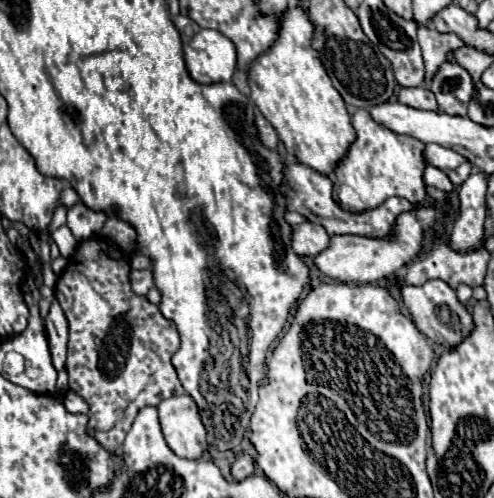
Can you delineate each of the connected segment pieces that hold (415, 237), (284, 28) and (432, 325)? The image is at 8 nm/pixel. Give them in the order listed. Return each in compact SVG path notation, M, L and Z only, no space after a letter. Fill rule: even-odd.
M422 206L412 208L398 216L394 232L388 238L364 238L364 236L332 236L326 250L322 250L314 264L316 268L338 282L354 282L354 284L368 284L376 280L384 280L390 274L400 272L424 246L424 230L432 228L436 222L442 222L446 216L446 206Z
M290 8L280 24L278 40L274 46L252 62L248 84L252 100L272 122L278 138L286 150L298 158L300 164L328 176L336 164L346 156L350 144L356 140L356 130L350 124L350 114L338 90L332 86L318 52L312 50L314 26L302 8Z
M390 280L392 286L398 286L398 292L400 292L400 300L402 300L402 306L406 308L406 312L410 314L412 322L416 324L416 328L428 336L432 342L444 346L444 348L454 348L464 336L470 334L472 330L472 316L470 312L466 310L466 306L462 302L458 302L454 290L442 282L442 280L430 280L422 286L400 286L398 280Z

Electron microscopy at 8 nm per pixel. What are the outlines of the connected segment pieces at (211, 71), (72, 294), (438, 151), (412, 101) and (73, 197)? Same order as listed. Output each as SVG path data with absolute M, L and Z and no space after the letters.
M174 16L174 24L182 36L184 46L184 60L186 70L192 80L198 84L214 84L214 82L228 82L236 70L236 48L230 38L220 34L218 30L206 30L200 28L196 22L192 22L186 16Z
M90 238L80 242L74 256L68 258L68 264L58 278L54 292L70 324L70 352L66 360L70 390L74 390L90 404L88 432L110 452L116 452L122 446L124 436L142 406L158 406L162 400L174 394L184 394L178 374L170 362L172 354L180 348L178 330L174 322L168 322L168 318L160 314L158 306L148 302L146 296L132 294L130 270L128 256L110 240Z
M428 144L424 150L424 158L430 166L436 166L440 170L454 170L460 162L464 162L464 158L460 154L456 154L454 150L448 150L444 146L436 146L436 144Z
M424 86L402 88L398 92L398 102L406 104L406 106L412 106L412 108L420 108L420 110L438 110L436 98L432 98L432 92Z
M66 182L66 184L64 184L64 192L62 192L60 202L62 202L64 206L68 206L68 208L70 208L70 206L74 206L78 200L80 200L80 196L78 196L78 194L76 194L76 190Z

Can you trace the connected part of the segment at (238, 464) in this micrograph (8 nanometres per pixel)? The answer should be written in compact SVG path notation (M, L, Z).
M240 456L240 458L236 458L236 462L232 464L232 478L236 480L236 482L240 482L240 480L244 480L244 478L248 478L248 476L252 476L252 472L254 472L254 460L250 458L250 456Z

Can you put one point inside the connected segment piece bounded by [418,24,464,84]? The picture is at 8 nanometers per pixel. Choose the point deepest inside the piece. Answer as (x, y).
(434, 45)

